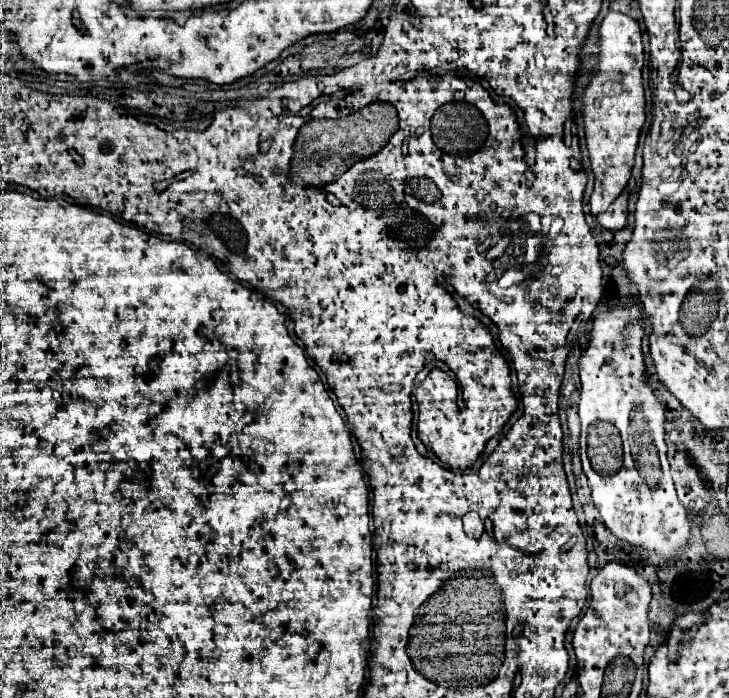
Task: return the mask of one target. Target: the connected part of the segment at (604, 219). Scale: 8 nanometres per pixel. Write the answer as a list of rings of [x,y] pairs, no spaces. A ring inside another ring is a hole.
[[[623,191],[623,195],[607,211],[597,215],[597,219],[609,231],[623,229],[627,223],[627,191]]]

